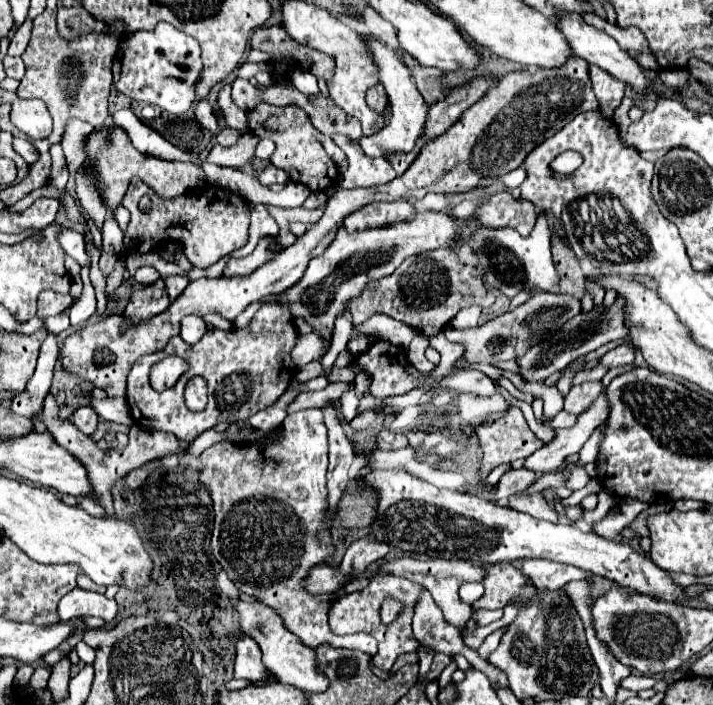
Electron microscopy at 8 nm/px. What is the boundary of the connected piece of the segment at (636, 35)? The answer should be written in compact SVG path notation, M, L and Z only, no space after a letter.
M591 15L591 17L583 17L585 23L605 31L607 35L611 35L625 51L629 51L645 69L651 69L651 71L661 71L659 67L659 61L655 61L649 45L647 45L647 39L645 35L641 33L639 27L629 27L629 29L623 29L619 25L611 25L607 23L605 19L597 17L597 15Z

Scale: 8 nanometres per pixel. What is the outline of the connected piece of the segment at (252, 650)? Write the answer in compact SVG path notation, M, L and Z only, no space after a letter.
M251 637L237 641L235 659L235 679L247 679L249 683L263 681L267 677L267 667L261 661L261 649Z

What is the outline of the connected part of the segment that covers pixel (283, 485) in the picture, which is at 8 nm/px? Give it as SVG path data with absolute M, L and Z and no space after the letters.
M305 409L297 411L281 423L275 433L269 433L265 441L259 443L217 443L201 453L199 457L205 463L199 481L209 489L211 499L215 503L215 529L211 539L211 549L215 559L227 569L229 579L239 585L239 589L247 595L257 597L263 605L271 607L281 619L283 625L299 637L299 641L307 647L317 647L321 643L329 643L333 647L359 649L369 655L377 653L375 643L371 643L369 633L355 635L335 635L329 629L327 613L329 605L335 597L343 597L343 593L353 593L357 587L349 583L345 589L337 593L309 593L305 589L305 577L317 565L323 565L327 559L335 555L333 537L329 533L329 503L327 503L327 429L323 423L321 409Z

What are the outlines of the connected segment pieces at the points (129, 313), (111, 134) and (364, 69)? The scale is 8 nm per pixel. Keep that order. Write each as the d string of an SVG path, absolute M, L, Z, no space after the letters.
M159 279L153 285L137 289L131 295L129 305L125 309L125 321L127 323L135 323L135 321L151 319L151 317L163 313L169 307L169 303L171 301L169 301L165 283L163 283L163 279Z
M105 129L101 133L89 135L89 139L87 139L87 153L89 153L89 159L95 161L97 177L105 185L103 199L105 199L109 209L115 209L117 205L121 205L121 199L123 199L123 195L127 191L127 185L129 185L131 177L135 177L135 175L141 175L141 179L161 197L183 195L183 193L191 191L199 180L204 179L204 173L197 165L165 161L165 159L157 159L157 157L151 157L151 155L139 153L133 147L129 135L123 129Z
M283 1L283 27L297 43L323 51L335 59L335 69L333 69L335 77L327 81L329 95L333 97L333 101L339 101L339 107L343 111L347 111L351 117L355 117L361 123L363 135L367 137L375 135L379 131L377 127L379 113L369 109L369 105L365 103L365 95L373 85L381 83L381 79L379 79L379 69L375 65L371 49L363 41L363 37L359 37L357 31L347 27L341 19L337 19L329 11L309 5L305 1Z

